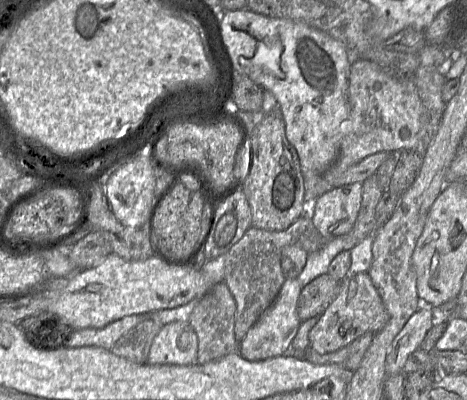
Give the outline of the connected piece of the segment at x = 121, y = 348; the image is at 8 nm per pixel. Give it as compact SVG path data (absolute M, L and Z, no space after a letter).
M152 319L145 320L120 337L111 351L129 361L145 363L151 344L163 325Z

